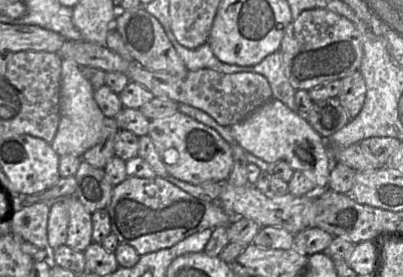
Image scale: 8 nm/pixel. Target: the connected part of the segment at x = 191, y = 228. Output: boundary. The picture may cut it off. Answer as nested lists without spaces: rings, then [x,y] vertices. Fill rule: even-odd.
[[[158,176],[150,179],[127,177],[114,187],[111,202],[105,210],[110,216],[111,233],[117,237],[119,243],[132,246],[140,256],[170,248],[188,236],[203,230],[229,226],[233,221],[233,216],[225,212],[219,203],[195,198]]]

